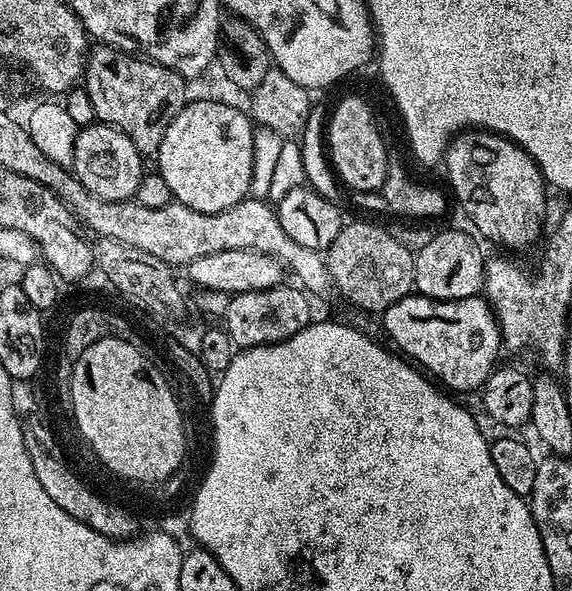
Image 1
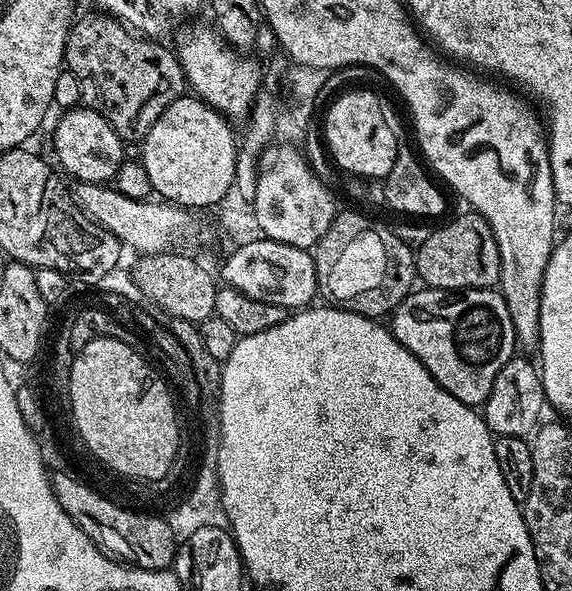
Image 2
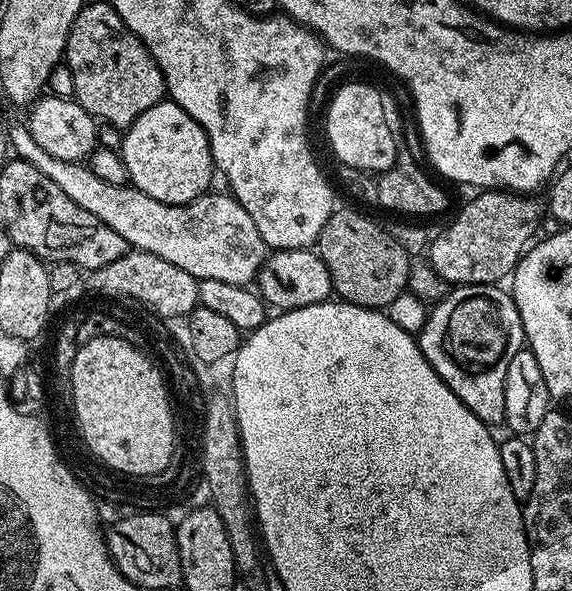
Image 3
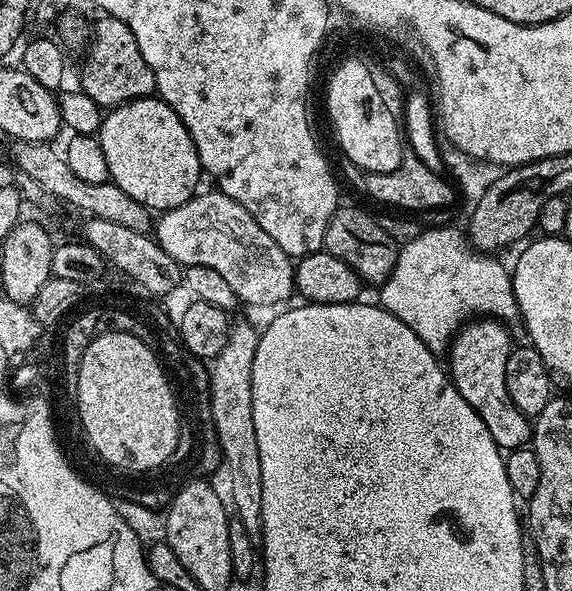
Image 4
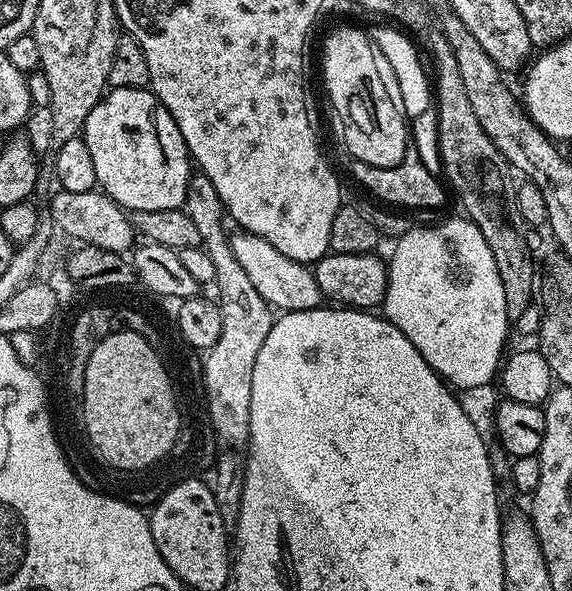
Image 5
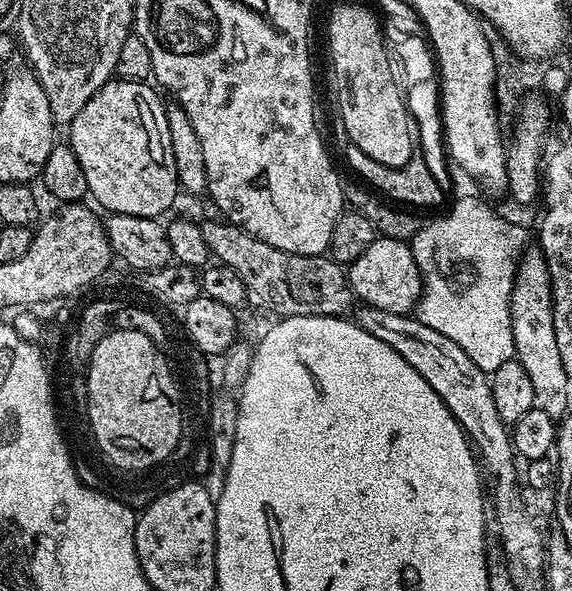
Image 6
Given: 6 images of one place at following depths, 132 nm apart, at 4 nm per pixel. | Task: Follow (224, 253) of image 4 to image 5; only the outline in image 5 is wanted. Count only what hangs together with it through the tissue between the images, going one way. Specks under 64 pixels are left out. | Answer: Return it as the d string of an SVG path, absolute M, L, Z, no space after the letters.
M238 230L229 237L229 245L236 260L242 265L248 278L260 296L276 310L285 312L301 312L306 309L319 308L323 305L324 297L317 284L316 275L304 264L294 259L286 258L265 239L251 235L249 232Z

